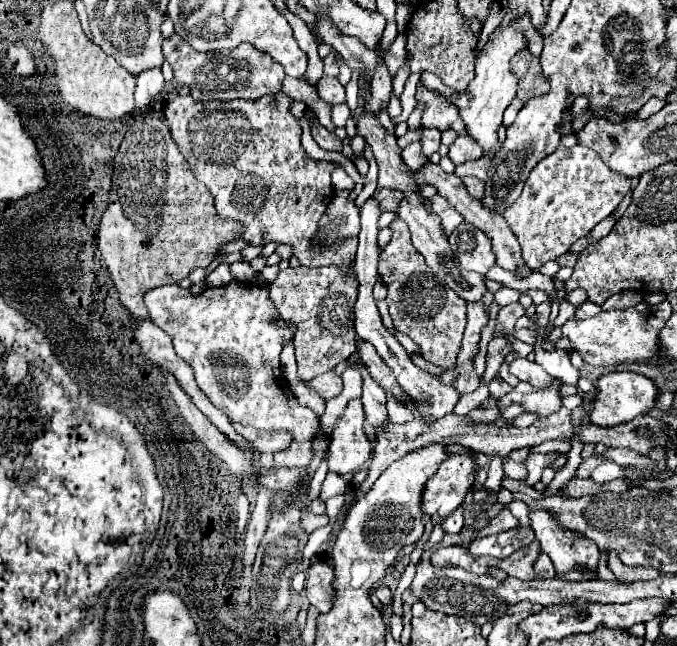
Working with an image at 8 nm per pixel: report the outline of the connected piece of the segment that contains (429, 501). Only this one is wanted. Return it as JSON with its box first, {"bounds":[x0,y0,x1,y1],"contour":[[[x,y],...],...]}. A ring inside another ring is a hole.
{"bounds":[422,454,474,518],"contour":[[[452,454],[426,482],[422,492],[422,512],[430,518],[452,514],[474,484],[474,460]]]}

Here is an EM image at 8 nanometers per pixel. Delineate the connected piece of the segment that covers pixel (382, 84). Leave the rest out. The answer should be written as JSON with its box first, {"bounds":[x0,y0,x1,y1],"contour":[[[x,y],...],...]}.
{"bounds":[370,58,392,112],"contour":[[[380,58],[380,66],[378,66],[376,72],[374,72],[370,90],[372,90],[370,110],[372,110],[372,112],[378,112],[380,108],[386,108],[386,106],[388,106],[390,92],[392,92],[392,76],[388,74],[388,68],[386,68],[386,64],[382,62],[382,58]]]}

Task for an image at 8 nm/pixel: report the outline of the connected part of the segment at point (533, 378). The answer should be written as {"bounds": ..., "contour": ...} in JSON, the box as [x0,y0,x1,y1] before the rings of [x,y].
{"bounds":[508,358,552,388],"contour":[[[514,358],[508,364],[508,370],[514,376],[518,376],[520,380],[534,384],[534,388],[544,388],[552,382],[552,378],[546,374],[546,370],[538,362],[532,362],[528,358]]]}

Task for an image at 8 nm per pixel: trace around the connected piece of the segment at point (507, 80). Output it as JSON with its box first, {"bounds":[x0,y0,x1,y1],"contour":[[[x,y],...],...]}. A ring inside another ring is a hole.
{"bounds":[442,22,528,156],"contour":[[[512,22],[506,28],[498,28],[488,44],[484,46],[482,54],[476,61],[476,76],[474,80],[468,84],[468,90],[464,90],[462,94],[456,96],[442,96],[446,102],[458,106],[460,118],[466,124],[466,134],[482,148],[482,156],[488,156],[492,148],[498,146],[498,128],[502,126],[502,114],[504,110],[510,106],[510,102],[516,96],[516,76],[510,72],[510,58],[526,48],[528,40],[524,38],[522,32],[512,28]]]}

